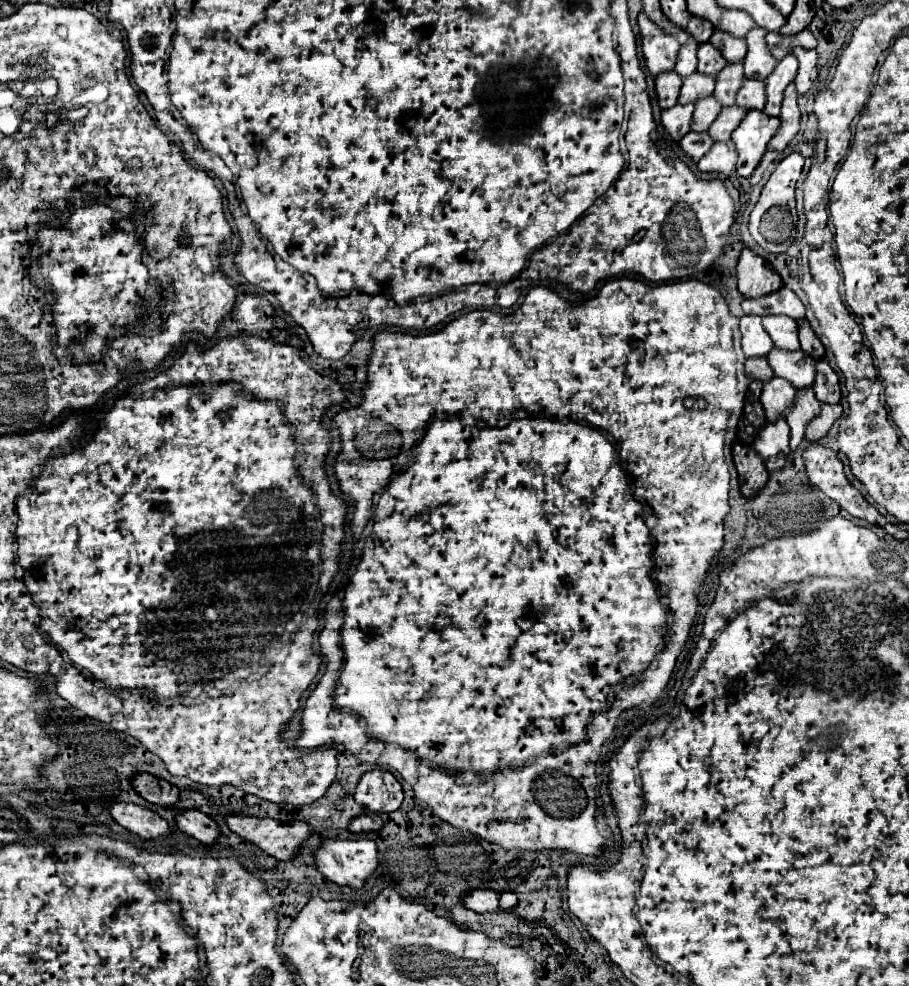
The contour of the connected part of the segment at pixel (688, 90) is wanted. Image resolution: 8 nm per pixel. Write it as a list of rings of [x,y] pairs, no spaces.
[[[691,74],[689,78],[683,80],[681,94],[679,94],[679,104],[695,104],[697,100],[713,94],[715,78],[713,76],[703,76],[703,74]]]

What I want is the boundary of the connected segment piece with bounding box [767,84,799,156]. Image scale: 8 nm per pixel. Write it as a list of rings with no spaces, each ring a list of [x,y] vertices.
[[[789,84],[789,88],[785,90],[785,98],[783,98],[783,104],[781,104],[779,120],[781,120],[781,126],[779,126],[777,134],[771,138],[771,142],[767,144],[767,154],[769,156],[781,154],[787,148],[787,144],[799,132],[799,106],[797,106],[795,84]]]

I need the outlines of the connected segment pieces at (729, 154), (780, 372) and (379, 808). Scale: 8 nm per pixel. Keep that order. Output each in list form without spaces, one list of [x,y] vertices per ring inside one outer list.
[[[725,142],[725,144],[713,144],[713,148],[699,160],[697,168],[703,174],[713,174],[717,178],[729,178],[735,172],[735,164],[737,164],[737,152],[733,142]]]
[[[773,348],[767,356],[769,366],[773,368],[775,376],[785,378],[793,384],[795,390],[805,390],[811,388],[815,380],[815,360],[809,358],[803,350],[787,352]]]
[[[387,770],[365,772],[355,790],[355,802],[369,812],[395,812],[403,802],[403,788]]]

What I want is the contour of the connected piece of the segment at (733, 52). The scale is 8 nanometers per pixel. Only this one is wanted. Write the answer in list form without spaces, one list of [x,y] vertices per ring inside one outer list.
[[[715,30],[713,36],[709,38],[709,42],[713,44],[713,48],[717,48],[725,56],[725,60],[729,64],[743,62],[745,54],[747,54],[747,44],[743,38],[735,38],[735,36],[721,32],[721,30]]]

